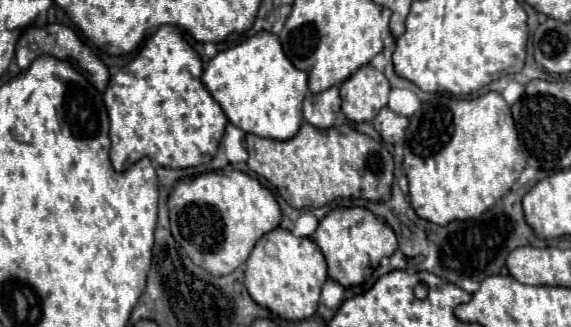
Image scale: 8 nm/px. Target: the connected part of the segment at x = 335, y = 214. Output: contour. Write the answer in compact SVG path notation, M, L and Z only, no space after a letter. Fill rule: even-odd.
M337 206L319 222L311 238L321 248L327 260L329 278L337 280L343 286L363 284L379 266L379 260L383 256L391 256L397 250L397 238L393 228L381 222L371 210L361 206L351 206L351 208Z

